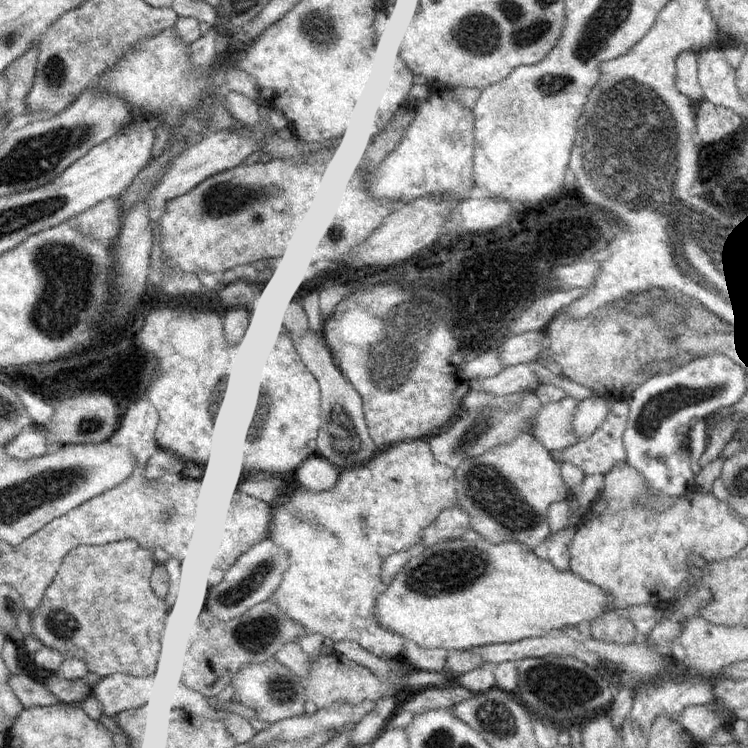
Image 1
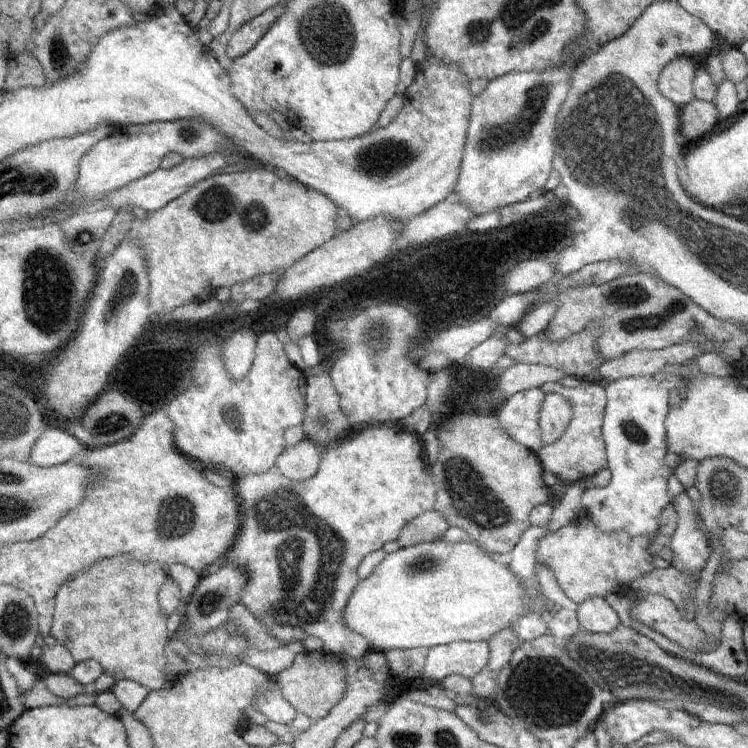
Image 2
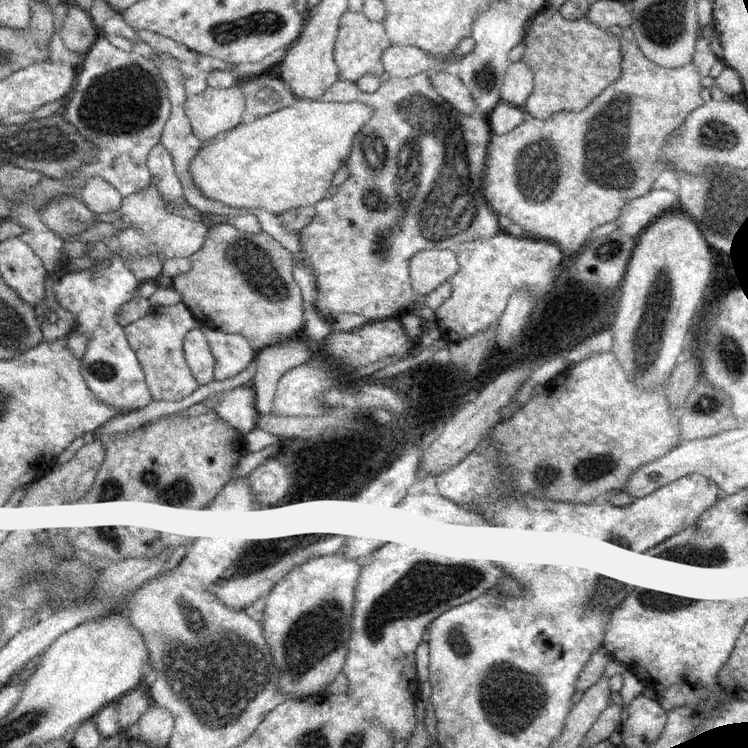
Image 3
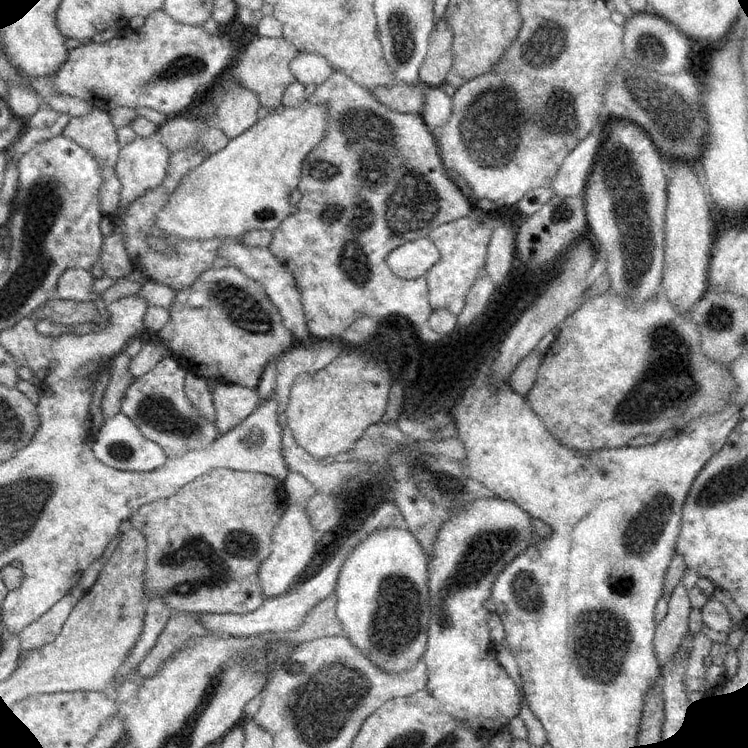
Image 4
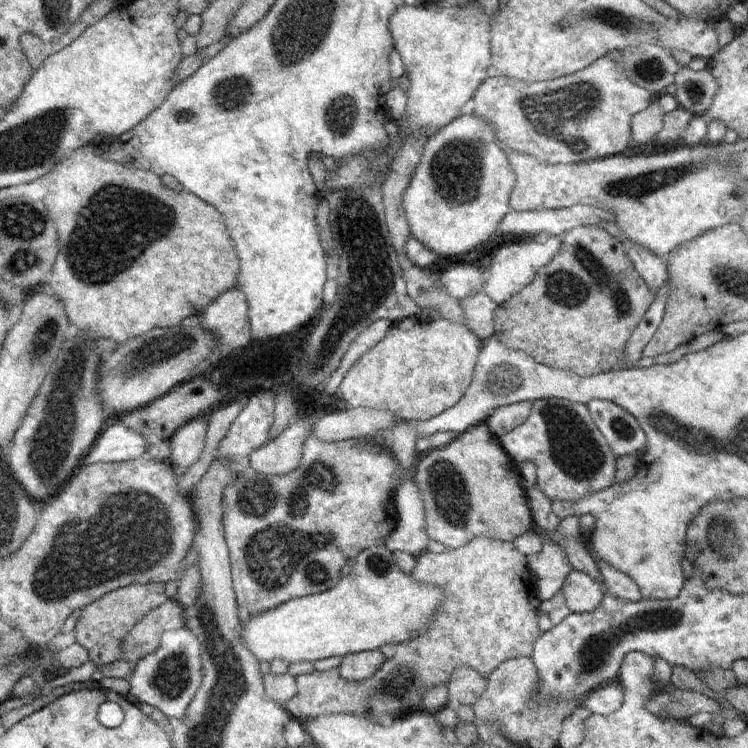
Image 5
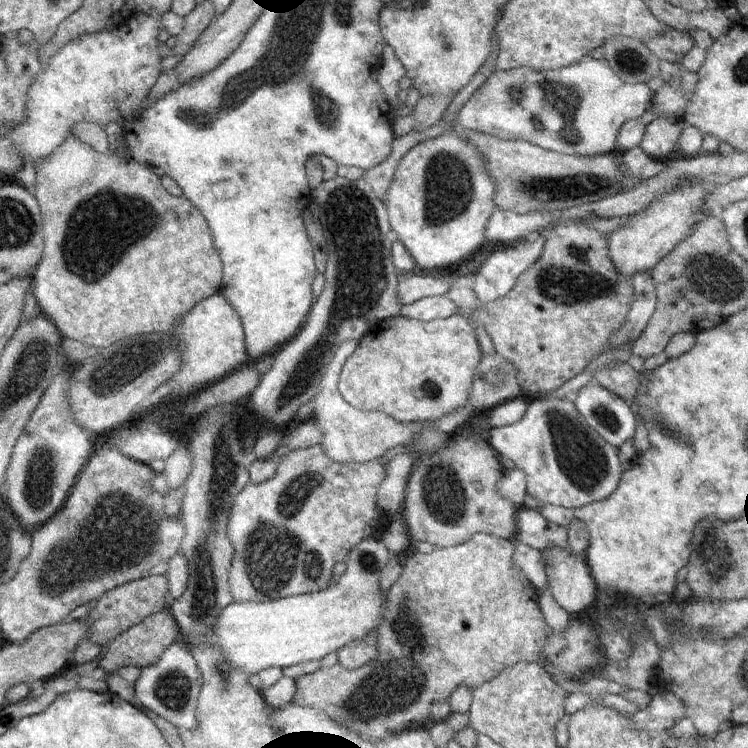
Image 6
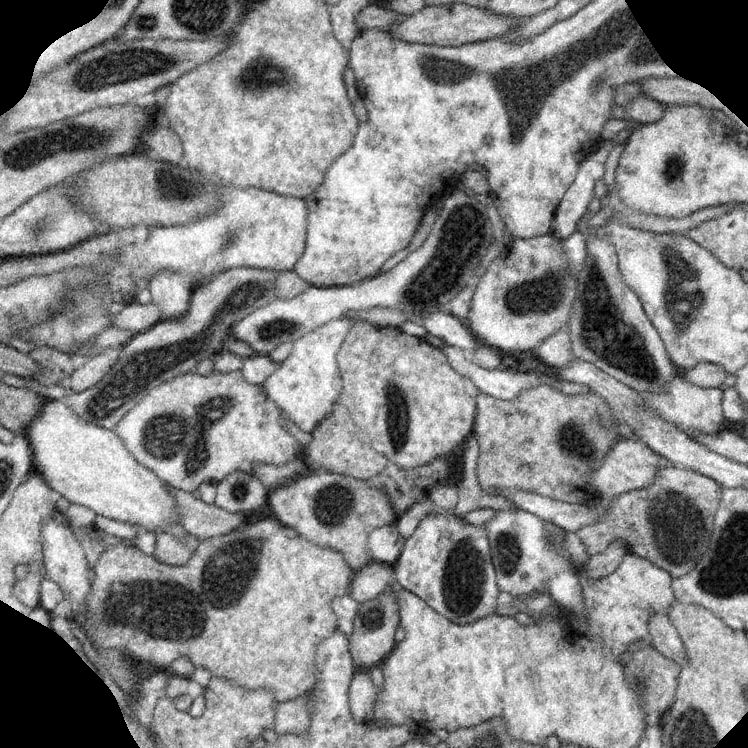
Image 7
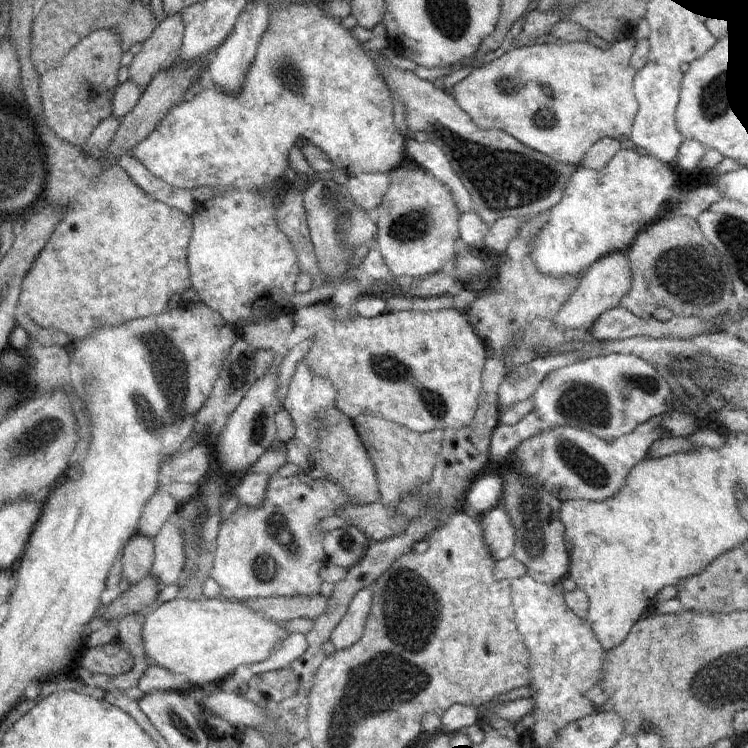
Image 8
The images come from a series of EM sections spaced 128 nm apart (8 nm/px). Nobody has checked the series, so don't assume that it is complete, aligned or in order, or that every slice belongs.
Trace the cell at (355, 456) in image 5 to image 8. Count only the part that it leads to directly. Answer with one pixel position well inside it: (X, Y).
(276, 551)

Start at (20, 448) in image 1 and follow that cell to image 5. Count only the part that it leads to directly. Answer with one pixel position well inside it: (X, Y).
(117, 443)

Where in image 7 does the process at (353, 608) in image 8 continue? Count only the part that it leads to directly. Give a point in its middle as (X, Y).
(168, 551)

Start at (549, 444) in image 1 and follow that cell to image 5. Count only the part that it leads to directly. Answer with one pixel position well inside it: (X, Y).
(503, 420)

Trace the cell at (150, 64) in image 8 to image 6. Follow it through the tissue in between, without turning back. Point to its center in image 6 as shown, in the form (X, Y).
(195, 23)

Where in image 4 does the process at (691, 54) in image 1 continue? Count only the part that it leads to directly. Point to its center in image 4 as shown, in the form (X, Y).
(257, 742)

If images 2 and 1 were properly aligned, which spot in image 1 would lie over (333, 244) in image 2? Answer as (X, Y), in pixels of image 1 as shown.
(345, 248)

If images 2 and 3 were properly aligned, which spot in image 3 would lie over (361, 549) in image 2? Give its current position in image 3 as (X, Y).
(343, 194)

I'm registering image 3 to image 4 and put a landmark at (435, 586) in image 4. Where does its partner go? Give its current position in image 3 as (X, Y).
(376, 603)

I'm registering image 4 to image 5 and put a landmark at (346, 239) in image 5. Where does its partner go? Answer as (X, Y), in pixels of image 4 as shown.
(466, 477)

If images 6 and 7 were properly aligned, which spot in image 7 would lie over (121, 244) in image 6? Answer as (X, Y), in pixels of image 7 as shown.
(281, 105)

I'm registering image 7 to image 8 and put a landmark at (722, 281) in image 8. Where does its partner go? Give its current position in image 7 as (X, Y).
(690, 548)

